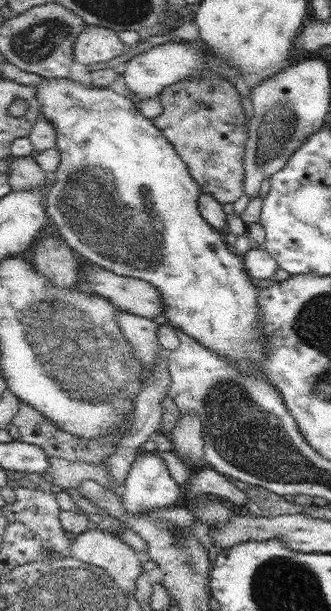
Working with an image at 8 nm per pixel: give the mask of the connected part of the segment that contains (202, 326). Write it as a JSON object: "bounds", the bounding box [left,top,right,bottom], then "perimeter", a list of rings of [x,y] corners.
{"bounds":[38,78,269,375],"perimeter":[[[44,78],[44,83],[38,85],[38,90],[43,104],[44,117],[49,118],[49,121],[56,125],[59,136],[57,148],[60,148],[60,152],[62,152],[62,164],[57,172],[55,186],[47,195],[49,216],[57,223],[60,235],[76,250],[79,257],[83,257],[91,263],[96,262],[122,276],[147,280],[160,289],[164,302],[167,304],[165,316],[176,328],[183,328],[190,333],[190,336],[202,341],[202,344],[208,345],[211,349],[233,360],[245,373],[251,375],[265,373],[263,364],[269,352],[267,352],[267,337],[265,336],[265,316],[261,307],[261,288],[250,274],[244,256],[236,253],[236,250],[226,241],[225,232],[210,224],[210,221],[203,215],[201,209],[202,185],[194,178],[189,164],[182,159],[176,145],[169,140],[169,137],[153,119],[144,116],[138,100],[133,97],[126,98],[110,88],[85,86],[68,78]]]}

